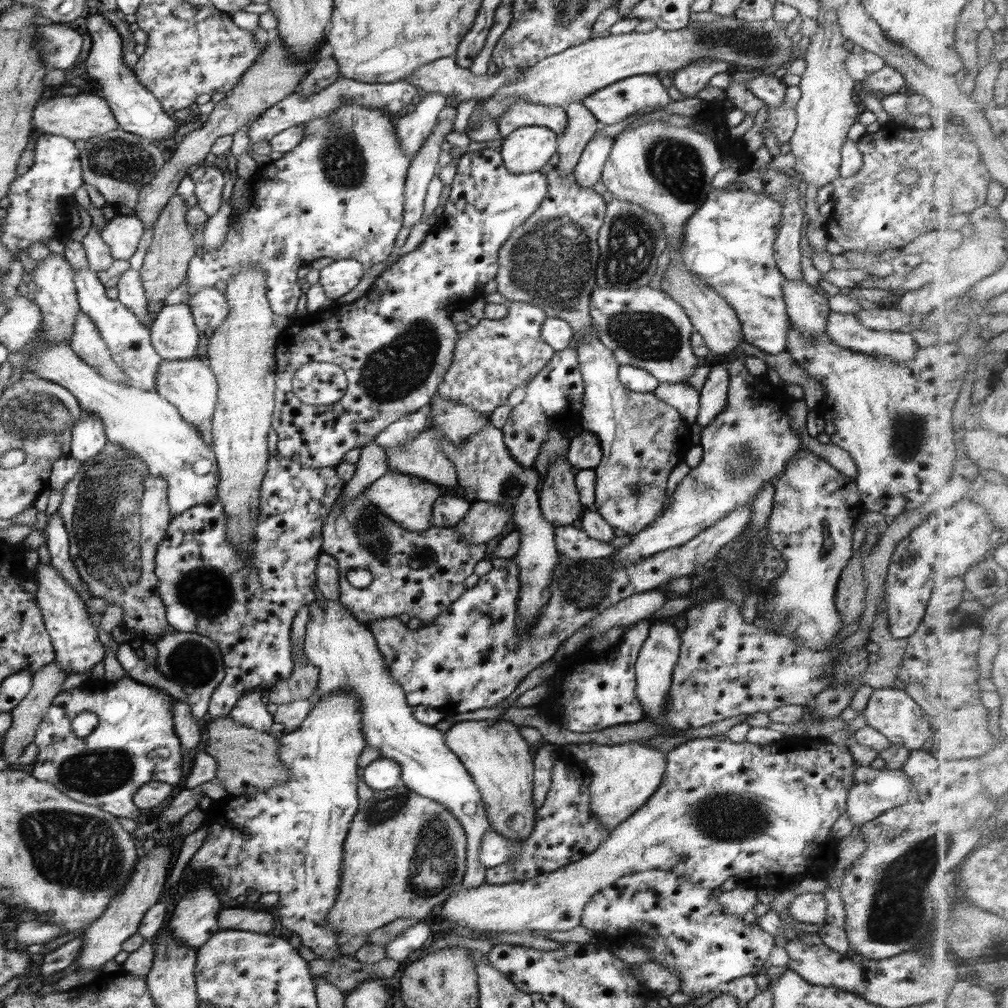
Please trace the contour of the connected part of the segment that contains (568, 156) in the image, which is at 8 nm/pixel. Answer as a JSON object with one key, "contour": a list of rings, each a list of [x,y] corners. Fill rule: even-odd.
{"contour":[[[581,102],[569,104],[565,111],[567,127],[557,143],[559,162],[556,165],[560,176],[573,172],[583,150],[600,125],[599,120]]]}

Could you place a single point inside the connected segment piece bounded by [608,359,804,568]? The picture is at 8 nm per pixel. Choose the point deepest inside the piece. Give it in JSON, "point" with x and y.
{"point":[749,443]}

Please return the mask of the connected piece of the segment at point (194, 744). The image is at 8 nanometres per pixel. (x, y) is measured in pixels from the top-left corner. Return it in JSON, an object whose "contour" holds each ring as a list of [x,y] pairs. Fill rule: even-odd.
{"contour":[[[172,697],[172,712],[174,730],[184,752],[187,753],[194,748],[198,748],[204,732],[198,724],[198,719],[192,716],[190,706],[187,703],[178,702]]]}

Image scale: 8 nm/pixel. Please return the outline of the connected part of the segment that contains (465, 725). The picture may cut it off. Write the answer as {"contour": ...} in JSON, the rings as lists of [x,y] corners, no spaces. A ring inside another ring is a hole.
{"contour":[[[496,719],[459,721],[445,732],[445,743],[478,785],[492,830],[513,842],[508,861],[515,861],[533,831],[537,815],[533,805],[534,765],[530,745],[520,735],[520,726]],[[512,816],[522,816],[522,830],[514,831],[508,826]]]}

